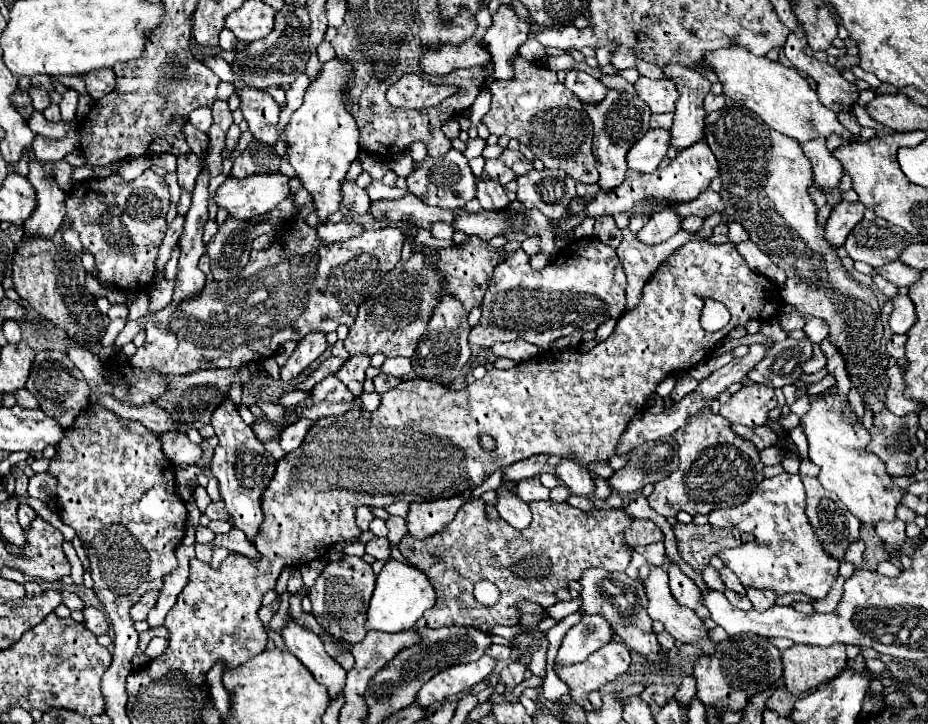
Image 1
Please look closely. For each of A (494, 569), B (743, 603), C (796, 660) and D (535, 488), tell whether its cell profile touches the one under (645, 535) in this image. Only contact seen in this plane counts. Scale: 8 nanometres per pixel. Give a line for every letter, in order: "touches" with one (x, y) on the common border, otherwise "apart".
A: touches (624, 537)
B: apart
C: apart
D: apart

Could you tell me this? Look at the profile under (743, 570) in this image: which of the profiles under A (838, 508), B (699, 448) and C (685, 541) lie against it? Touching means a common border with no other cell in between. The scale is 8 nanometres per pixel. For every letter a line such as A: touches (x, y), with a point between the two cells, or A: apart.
A: touches (812, 527)
B: touches (740, 503)
C: touches (724, 526)

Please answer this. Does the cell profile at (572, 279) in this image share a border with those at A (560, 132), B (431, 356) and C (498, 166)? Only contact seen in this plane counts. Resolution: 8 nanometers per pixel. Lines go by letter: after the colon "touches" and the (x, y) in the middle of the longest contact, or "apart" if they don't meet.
A: apart
B: touches (468, 336)
C: apart

